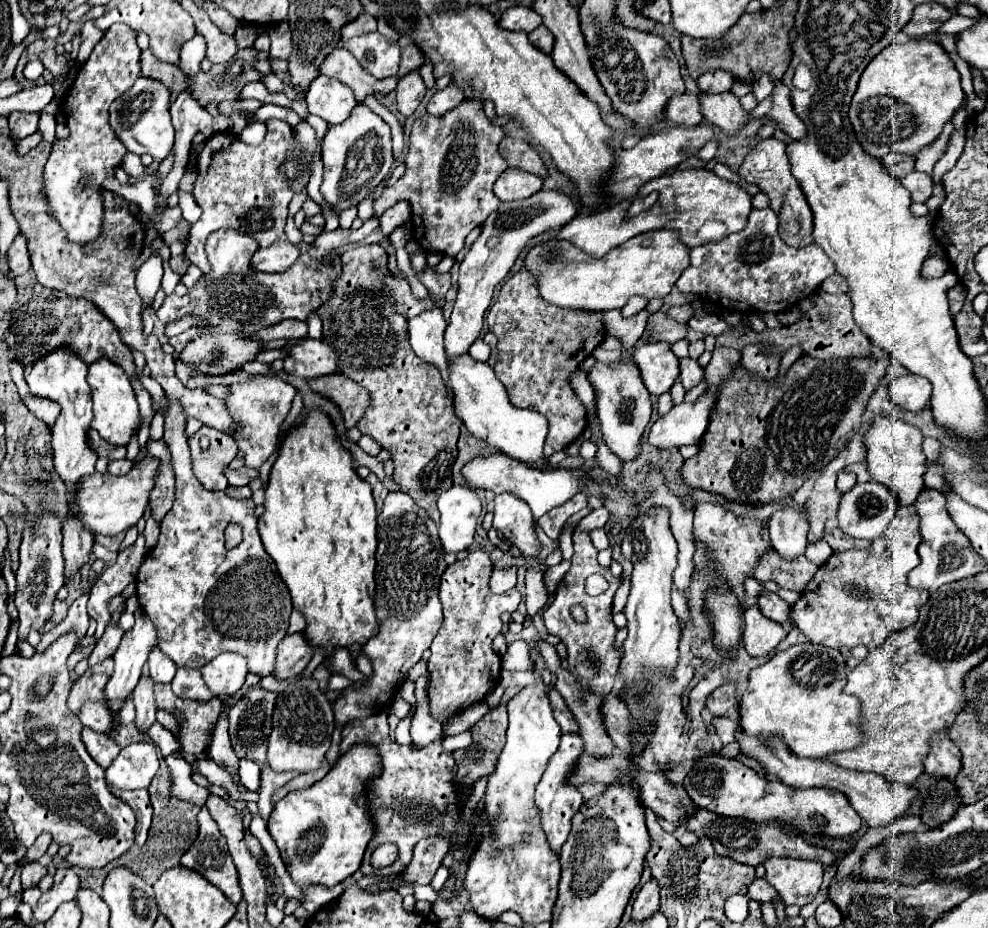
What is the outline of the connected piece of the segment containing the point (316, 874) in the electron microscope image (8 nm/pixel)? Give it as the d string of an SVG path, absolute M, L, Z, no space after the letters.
M354 745L322 781L308 789L292 791L274 805L268 817L268 833L278 845L294 885L308 887L320 883L332 887L358 871L368 839L374 837L372 821L368 821L368 801L364 799L366 781L378 771L380 755L376 747Z

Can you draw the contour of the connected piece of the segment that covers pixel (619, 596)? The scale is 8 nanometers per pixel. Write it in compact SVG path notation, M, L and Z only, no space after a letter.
M624 571L624 581L622 581L622 585L618 587L618 591L616 591L616 595L614 595L614 601L612 601L612 613L622 611L624 605L626 605L628 591L630 591L630 581L628 581L628 577L630 577L630 571L628 571L628 573Z

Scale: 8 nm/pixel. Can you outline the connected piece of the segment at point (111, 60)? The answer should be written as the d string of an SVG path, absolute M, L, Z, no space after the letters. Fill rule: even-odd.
M114 23L106 35L96 43L88 61L80 67L72 87L68 89L66 125L70 137L56 141L50 159L44 169L44 193L48 197L52 215L60 221L68 239L80 245L94 241L102 229L102 181L114 175L114 167L120 165L126 155L124 145L112 133L108 125L108 107L140 77L140 47L136 45L136 31L124 23ZM80 177L88 177L88 185L82 187Z

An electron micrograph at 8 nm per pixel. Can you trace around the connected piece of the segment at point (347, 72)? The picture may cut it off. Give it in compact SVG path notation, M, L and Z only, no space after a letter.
M342 47L334 49L324 59L320 71L322 75L336 77L344 85L348 85L354 91L354 97L358 103L362 103L368 95L388 95L398 85L398 77L388 77L378 81L370 73L364 73L364 69L360 69L360 63L356 63L352 53L344 51Z

